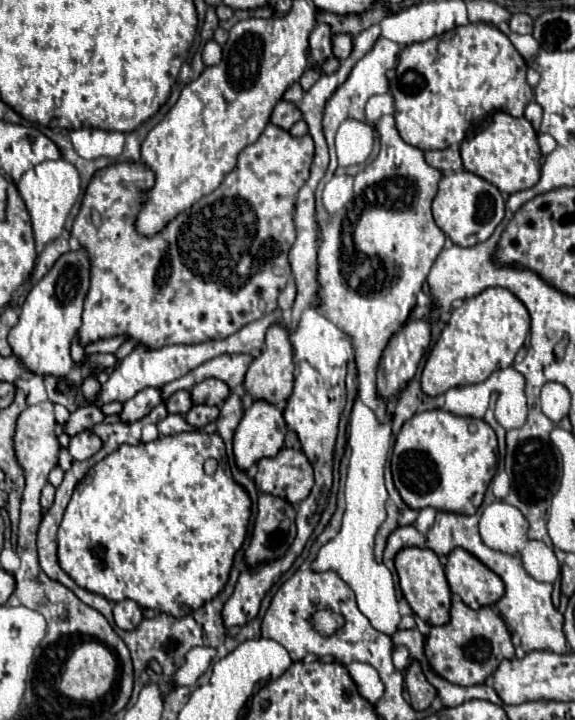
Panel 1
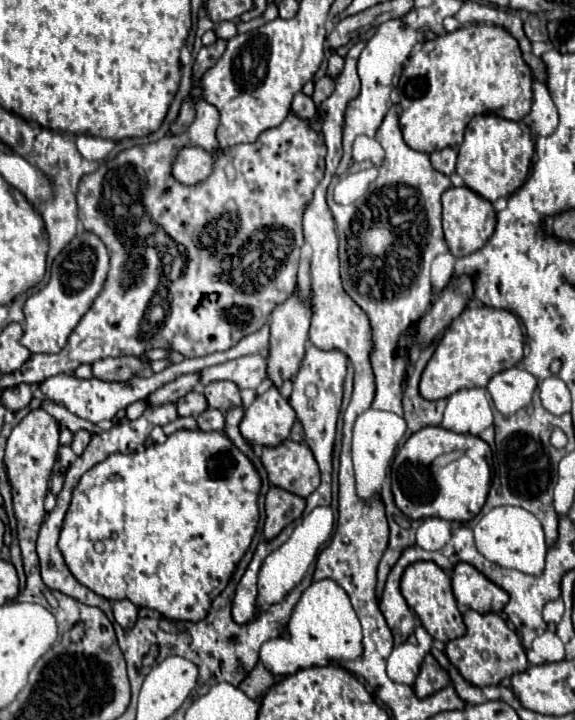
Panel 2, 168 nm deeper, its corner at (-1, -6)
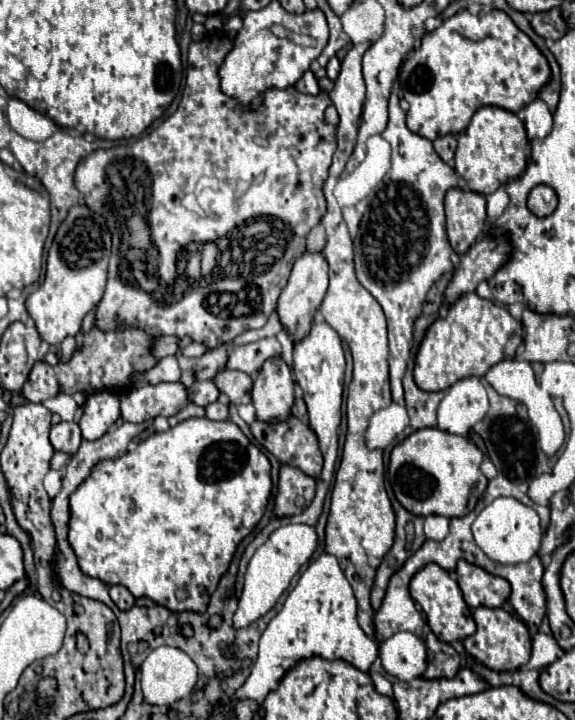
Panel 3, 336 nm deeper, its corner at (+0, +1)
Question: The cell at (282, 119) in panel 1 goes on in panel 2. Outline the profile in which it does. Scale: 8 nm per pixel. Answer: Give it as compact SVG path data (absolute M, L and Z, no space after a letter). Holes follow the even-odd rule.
M298 92L298 94L294 96L294 100L292 100L292 112L294 112L296 116L302 116L302 120L312 120L312 118L318 116L316 104L312 102L312 98L304 96L302 92Z

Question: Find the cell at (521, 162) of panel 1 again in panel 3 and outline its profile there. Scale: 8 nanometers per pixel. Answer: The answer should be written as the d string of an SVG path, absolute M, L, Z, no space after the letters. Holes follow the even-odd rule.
M481 107L471 117L471 123L467 125L467 129L459 133L459 145L455 151L455 171L465 179L465 183L469 185L471 191L481 193L481 195L489 195L489 193L497 191L501 185L505 185L509 179L513 179L525 171L527 145L529 145L529 139L525 133L525 125L515 113L505 111L501 107Z

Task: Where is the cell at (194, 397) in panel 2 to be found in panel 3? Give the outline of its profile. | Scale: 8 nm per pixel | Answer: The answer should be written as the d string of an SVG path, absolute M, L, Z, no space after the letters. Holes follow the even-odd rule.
M195 381L189 387L189 399L191 399L191 403L201 405L201 407L217 401L219 395L221 393L219 393L219 389L217 389L217 385L213 381Z

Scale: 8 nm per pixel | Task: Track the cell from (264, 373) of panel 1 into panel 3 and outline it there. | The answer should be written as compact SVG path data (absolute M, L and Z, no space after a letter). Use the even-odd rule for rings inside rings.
M305 251L293 263L293 269L291 269L291 275L289 275L289 283L281 291L281 297L277 301L277 313L281 317L283 327L289 331L293 343L301 341L309 333L309 329L313 325L315 309L321 305L321 301L323 301L323 297L327 293L327 285L329 285L329 263L325 261L323 253Z

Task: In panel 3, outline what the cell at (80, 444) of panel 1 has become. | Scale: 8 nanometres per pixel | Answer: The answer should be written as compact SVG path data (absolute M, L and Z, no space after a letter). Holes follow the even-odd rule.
M107 391L95 393L87 397L83 415L79 419L79 427L83 433L83 439L95 441L101 437L115 421L119 419L119 397Z

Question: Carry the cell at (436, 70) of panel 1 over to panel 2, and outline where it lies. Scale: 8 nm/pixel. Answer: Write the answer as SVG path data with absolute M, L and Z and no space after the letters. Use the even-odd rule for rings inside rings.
M470 24L434 40L422 42L406 60L396 88L400 94L400 128L404 142L412 150L426 154L448 146L460 146L468 122L478 114L496 114L506 120L520 122L532 106L532 72L522 60L518 42L498 26Z

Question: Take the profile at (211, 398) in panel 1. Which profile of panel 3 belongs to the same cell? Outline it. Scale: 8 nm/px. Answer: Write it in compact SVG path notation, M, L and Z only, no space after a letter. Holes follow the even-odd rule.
M225 369L225 371L217 373L217 377L213 381L221 393L229 395L231 403L235 403L237 406L240 417L250 425L256 419L255 408L251 401L253 379L247 373Z

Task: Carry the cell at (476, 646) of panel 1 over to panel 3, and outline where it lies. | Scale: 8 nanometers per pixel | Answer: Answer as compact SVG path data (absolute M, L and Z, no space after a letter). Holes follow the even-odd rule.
M479 607L473 611L473 619L477 623L477 631L475 631L475 635L471 635L463 641L465 651L473 659L477 659L479 663L483 663L485 667L495 669L495 671L513 671L513 669L527 665L527 661L531 657L531 635L529 635L527 625L519 617L515 617L503 609Z

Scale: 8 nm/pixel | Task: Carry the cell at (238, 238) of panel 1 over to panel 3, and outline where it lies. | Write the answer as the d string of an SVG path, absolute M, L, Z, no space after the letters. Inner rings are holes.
M209 33L201 41L191 43L185 91L177 111L133 145L97 149L81 159L81 165L75 169L75 185L85 195L85 203L95 213L103 213L113 233L107 289L97 307L95 321L103 331L129 325L153 337L189 335L193 341L213 349L247 329L263 327L277 307L279 293L287 285L295 259L305 251L309 231L321 221L321 213L325 213L323 183L329 177L329 165L337 149L337 127L325 123L325 109L331 105L329 95L305 95L297 93L295 87L267 89L257 109L243 109L233 97L221 93L221 77L217 77L217 69L229 49L233 49L233 41L225 33ZM203 177L217 177L221 181L221 203L191 207L187 201ZM235 227L241 231L237 275L225 275L217 283L171 297L177 281L175 253L191 241L215 241Z

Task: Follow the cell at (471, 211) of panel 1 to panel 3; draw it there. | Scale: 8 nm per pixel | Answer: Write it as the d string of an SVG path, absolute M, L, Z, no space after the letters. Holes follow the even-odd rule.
M449 189L445 197L447 237L457 255L469 251L485 227L485 197L473 191Z

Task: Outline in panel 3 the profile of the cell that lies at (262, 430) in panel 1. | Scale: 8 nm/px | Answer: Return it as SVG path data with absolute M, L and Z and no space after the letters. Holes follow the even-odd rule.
M273 357L273 361L265 361L261 373L253 383L253 393L251 393L257 419L265 423L287 419L295 399L293 385L295 383L291 369L281 357Z

